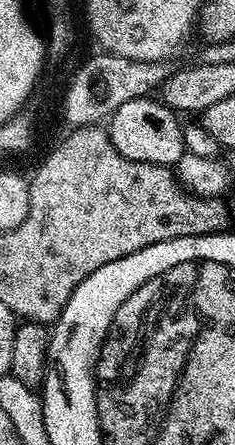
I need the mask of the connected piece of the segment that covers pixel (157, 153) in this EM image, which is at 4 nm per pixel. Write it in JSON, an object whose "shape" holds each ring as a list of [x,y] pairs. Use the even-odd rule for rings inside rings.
{"shape":[[[152,96],[126,100],[126,104],[122,104],[122,108],[118,108],[112,113],[106,129],[114,148],[118,152],[122,152],[122,156],[126,156],[126,160],[138,160],[146,164],[158,164],[172,168],[186,152],[182,122],[177,111],[170,109]]]}

